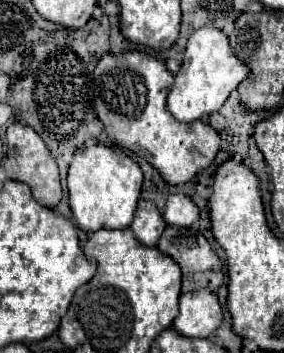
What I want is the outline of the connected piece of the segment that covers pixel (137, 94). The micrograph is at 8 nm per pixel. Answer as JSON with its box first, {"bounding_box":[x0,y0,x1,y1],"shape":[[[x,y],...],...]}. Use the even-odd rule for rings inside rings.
{"bounding_box":[94,52,220,186],"shape":[[[124,52],[120,56],[106,54],[106,56],[102,56],[102,60],[98,62],[98,66],[94,70],[94,108],[96,108],[100,122],[104,124],[108,138],[114,144],[118,144],[126,150],[132,150],[134,154],[144,156],[150,162],[150,166],[156,168],[168,184],[178,186],[178,184],[190,182],[200,170],[208,168],[214,162],[214,158],[220,150],[220,136],[214,128],[210,128],[208,124],[204,124],[200,120],[182,124],[182,122],[176,122],[174,118],[170,118],[170,112],[166,110],[166,96],[168,96],[172,84],[174,84],[174,76],[168,72],[168,68],[162,60],[156,60],[142,52]]]}

